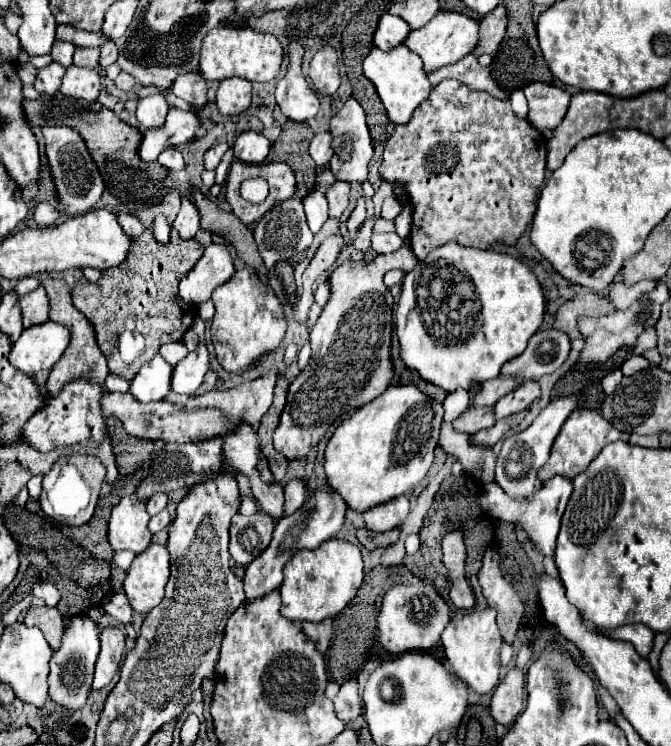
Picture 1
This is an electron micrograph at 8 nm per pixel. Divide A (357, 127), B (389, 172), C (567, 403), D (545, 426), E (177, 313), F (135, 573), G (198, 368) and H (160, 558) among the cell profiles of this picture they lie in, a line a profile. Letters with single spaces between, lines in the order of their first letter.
A
B
C D
E
F H
G

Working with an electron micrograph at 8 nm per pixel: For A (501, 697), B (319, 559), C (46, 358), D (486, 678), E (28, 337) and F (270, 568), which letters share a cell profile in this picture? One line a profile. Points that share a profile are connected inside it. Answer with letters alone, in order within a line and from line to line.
A
B
C E
D
F

